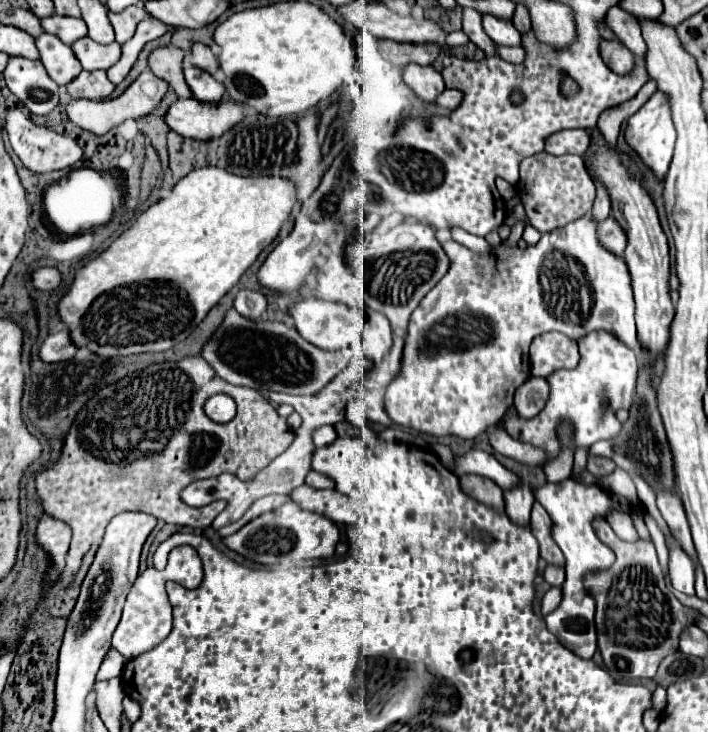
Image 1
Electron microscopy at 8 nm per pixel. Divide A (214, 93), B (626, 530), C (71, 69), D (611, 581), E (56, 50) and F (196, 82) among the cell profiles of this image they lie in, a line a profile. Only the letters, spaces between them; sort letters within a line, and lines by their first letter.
A F
B
C E
D

